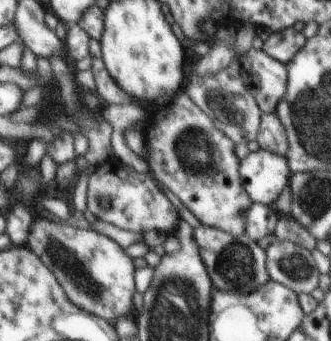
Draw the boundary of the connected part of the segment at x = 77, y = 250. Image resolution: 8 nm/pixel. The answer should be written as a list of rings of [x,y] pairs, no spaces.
[[[40,216],[31,223],[26,246],[55,275],[57,282],[76,307],[115,323],[133,311],[135,265],[115,241],[90,229],[54,223]]]

